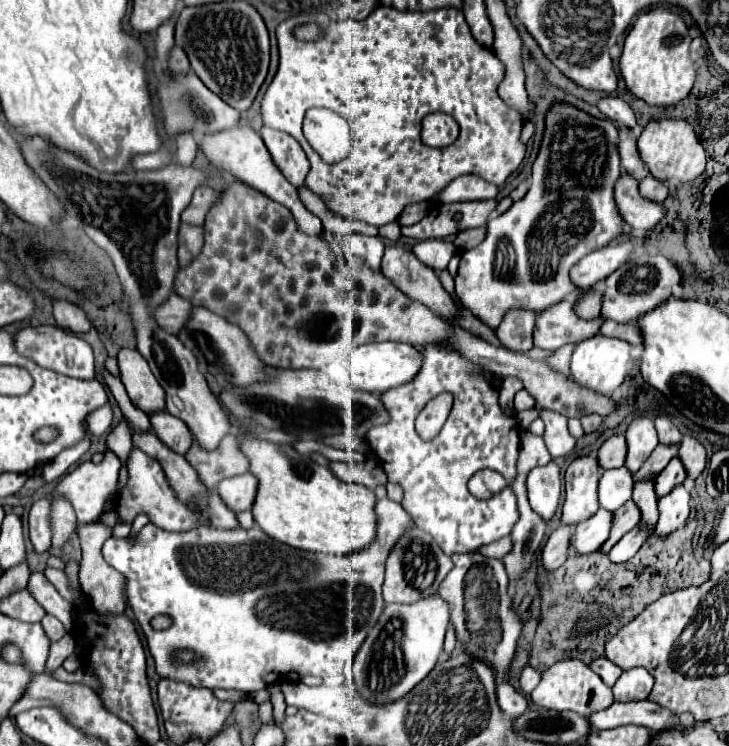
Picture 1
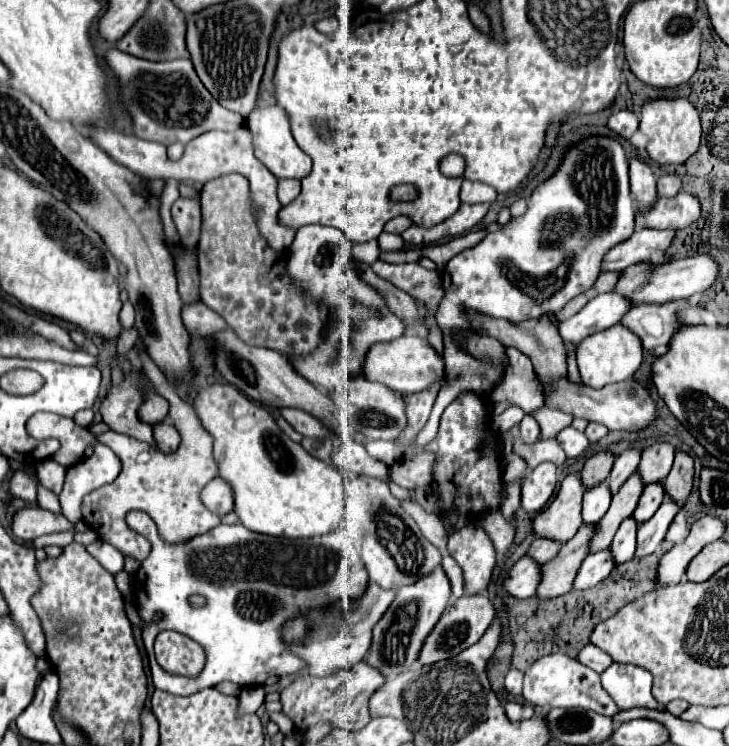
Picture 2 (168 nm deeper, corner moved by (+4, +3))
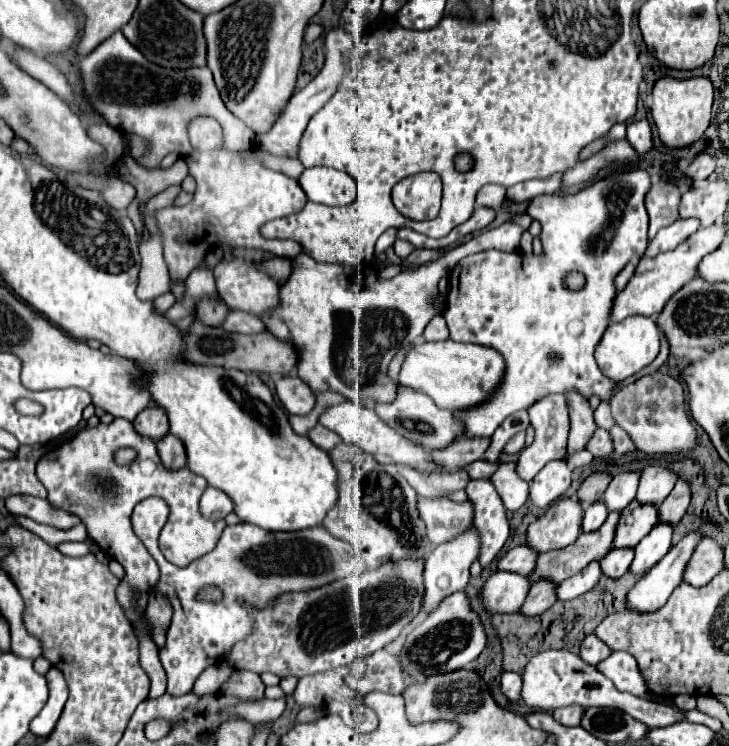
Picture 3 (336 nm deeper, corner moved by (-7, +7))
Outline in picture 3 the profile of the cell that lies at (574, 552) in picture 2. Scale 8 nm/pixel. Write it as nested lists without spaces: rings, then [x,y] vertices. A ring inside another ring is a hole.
[[[538,579],[530,593],[528,593],[528,599],[524,601],[524,607],[520,609],[520,613],[524,615],[540,615],[544,613],[548,607],[552,607],[556,603],[556,589],[558,585],[550,579]]]

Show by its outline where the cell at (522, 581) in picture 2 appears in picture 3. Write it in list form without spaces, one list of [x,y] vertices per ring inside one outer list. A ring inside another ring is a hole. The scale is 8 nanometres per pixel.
[[[496,571],[488,577],[482,591],[482,603],[490,613],[512,613],[520,611],[530,591],[528,575]]]

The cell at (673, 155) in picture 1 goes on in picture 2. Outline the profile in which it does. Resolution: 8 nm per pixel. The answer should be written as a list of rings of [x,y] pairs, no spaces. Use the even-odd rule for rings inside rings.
[[[653,99],[643,105],[641,131],[647,135],[647,153],[655,163],[685,163],[701,141],[701,119],[689,99]]]

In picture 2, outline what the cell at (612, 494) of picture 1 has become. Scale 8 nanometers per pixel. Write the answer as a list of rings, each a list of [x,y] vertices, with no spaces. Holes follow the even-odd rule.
[[[599,483],[593,489],[587,489],[583,497],[583,511],[581,511],[583,523],[595,525],[609,509],[609,503],[611,503],[611,491],[605,483]]]

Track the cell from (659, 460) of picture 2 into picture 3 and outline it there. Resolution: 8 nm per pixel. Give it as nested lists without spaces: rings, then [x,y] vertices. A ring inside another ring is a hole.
[[[646,467],[640,477],[636,499],[640,503],[662,503],[674,489],[678,475],[668,467]]]

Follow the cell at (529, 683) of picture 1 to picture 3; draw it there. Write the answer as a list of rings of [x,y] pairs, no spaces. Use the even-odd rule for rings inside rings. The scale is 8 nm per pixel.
[[[504,673],[502,675],[502,691],[510,701],[518,701],[522,693],[522,675],[520,673]]]

